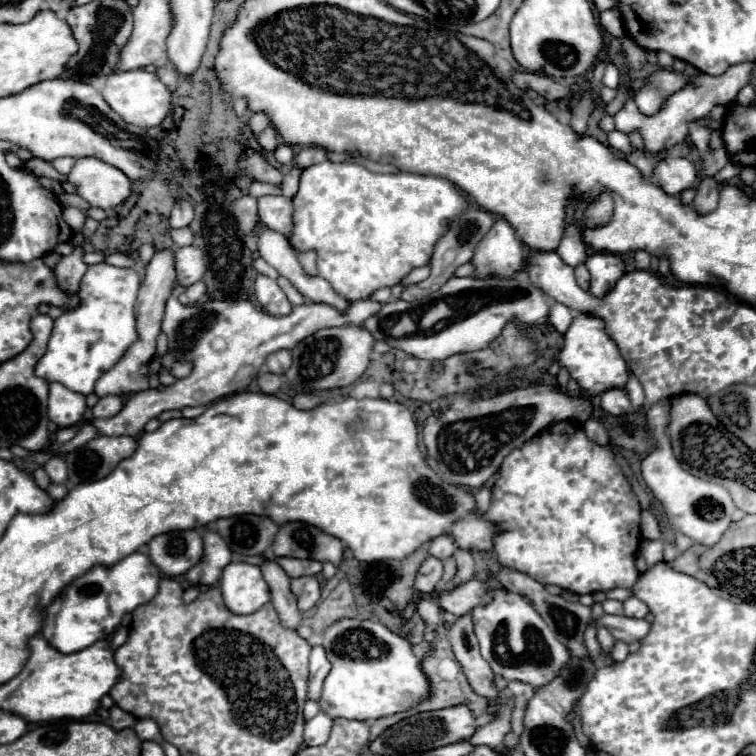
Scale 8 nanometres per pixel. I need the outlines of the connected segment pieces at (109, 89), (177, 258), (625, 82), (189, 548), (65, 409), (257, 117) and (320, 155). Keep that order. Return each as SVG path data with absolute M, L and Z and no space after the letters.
M130 70L130 72L114 72L104 80L102 96L108 106L126 122L140 128L158 126L170 112L170 90L160 82L156 72L146 70Z
M184 246L174 252L174 268L176 268L176 284L178 286L190 286L198 282L204 272L204 252L194 246Z
M624 64L624 70L620 72L620 86L628 90L628 98L624 102L624 106L620 108L620 112L614 116L614 122L616 122L616 130L620 130L625 134L630 132L640 132L642 140L644 140L644 146L646 150L650 150L652 154L656 154L656 158L662 158L662 152L666 148L672 148L674 144L680 144L684 142L684 138L688 136L688 124L698 120L698 118L704 118L716 104L722 104L722 106L730 106L736 98L736 94L748 84L750 80L750 72L752 72L754 64L742 64L742 66L732 66L730 70L726 70L722 76L710 76L710 74L688 74L688 82L682 90L670 94L660 110L652 116L646 116L638 110L638 106L634 104L634 94L632 94L632 78L628 76L628 64Z
M196 530L160 534L148 544L148 556L166 576L180 576L200 562L204 542Z
M52 382L50 384L50 400L48 400L48 418L60 428L76 426L86 410L86 396L80 392L72 392L66 386Z
M254 112L254 114L250 114L248 124L250 124L250 128L254 130L254 134L258 136L266 126L270 126L270 118L268 118L264 112Z
M320 146L302 148L302 150L296 154L296 166L304 170L304 168L308 168L308 166L312 166L312 164L324 162L324 160L326 160L326 154L328 154L328 150L326 150L326 148L320 148Z

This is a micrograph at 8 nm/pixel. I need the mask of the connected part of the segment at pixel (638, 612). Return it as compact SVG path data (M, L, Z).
M630 596L630 598L624 602L624 614L626 614L626 616L632 616L632 618L644 618L644 616L648 614L648 606L646 606L642 600Z

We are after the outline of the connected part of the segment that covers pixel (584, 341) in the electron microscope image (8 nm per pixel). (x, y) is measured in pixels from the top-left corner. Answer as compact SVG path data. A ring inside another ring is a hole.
M578 312L566 332L564 348L560 350L560 366L570 370L570 376L578 380L582 388L588 390L590 396L600 394L608 388L624 388L628 374L626 362L620 356L616 342L606 334L606 326L602 318L594 318L588 312Z

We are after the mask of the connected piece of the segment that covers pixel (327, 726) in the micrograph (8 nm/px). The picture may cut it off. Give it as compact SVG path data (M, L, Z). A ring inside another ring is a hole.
M318 712L314 718L310 718L306 722L306 728L304 728L304 744L306 746L326 744L328 738L330 738L332 724L334 724L334 720L326 712Z

